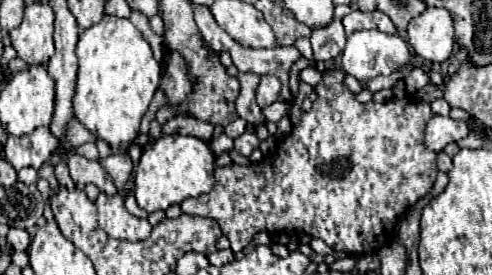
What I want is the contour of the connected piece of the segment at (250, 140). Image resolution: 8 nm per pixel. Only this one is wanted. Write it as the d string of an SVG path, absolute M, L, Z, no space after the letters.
M244 132L240 138L236 138L234 140L234 150L238 152L238 154L242 154L242 156L250 156L252 154L252 150L256 150L258 148L258 138L256 138L256 134L250 134L250 132Z

